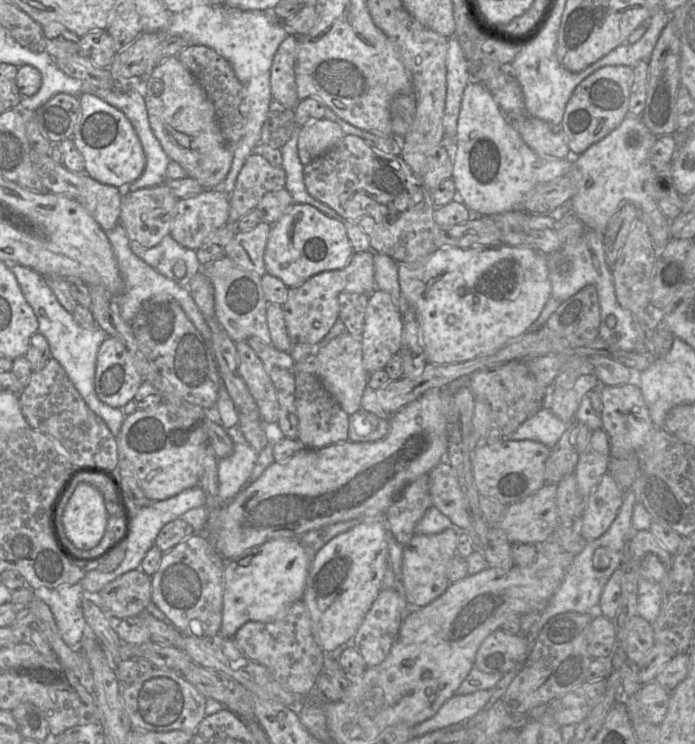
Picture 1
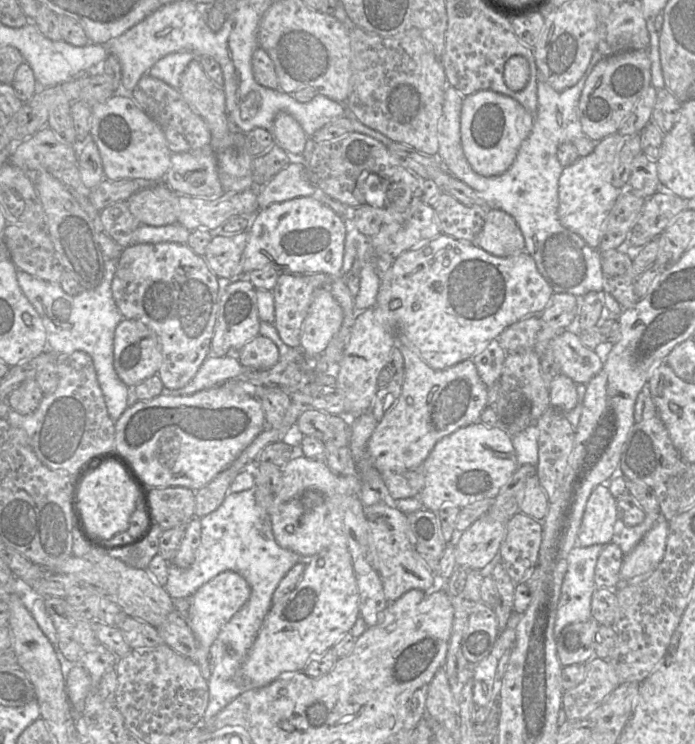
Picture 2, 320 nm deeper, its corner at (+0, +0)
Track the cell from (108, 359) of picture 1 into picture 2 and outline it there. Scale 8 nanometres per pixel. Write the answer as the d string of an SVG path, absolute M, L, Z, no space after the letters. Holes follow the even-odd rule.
M123 318L114 334L114 368L129 388L157 374L162 363L159 338L146 325Z

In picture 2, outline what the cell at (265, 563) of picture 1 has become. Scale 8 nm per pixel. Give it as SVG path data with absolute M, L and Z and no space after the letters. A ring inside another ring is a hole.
M229 570L219 573L190 597L187 621L199 644L193 661L199 666L201 675L207 682L211 675L210 648L222 627L245 605L250 594L251 587L248 582L239 573Z

